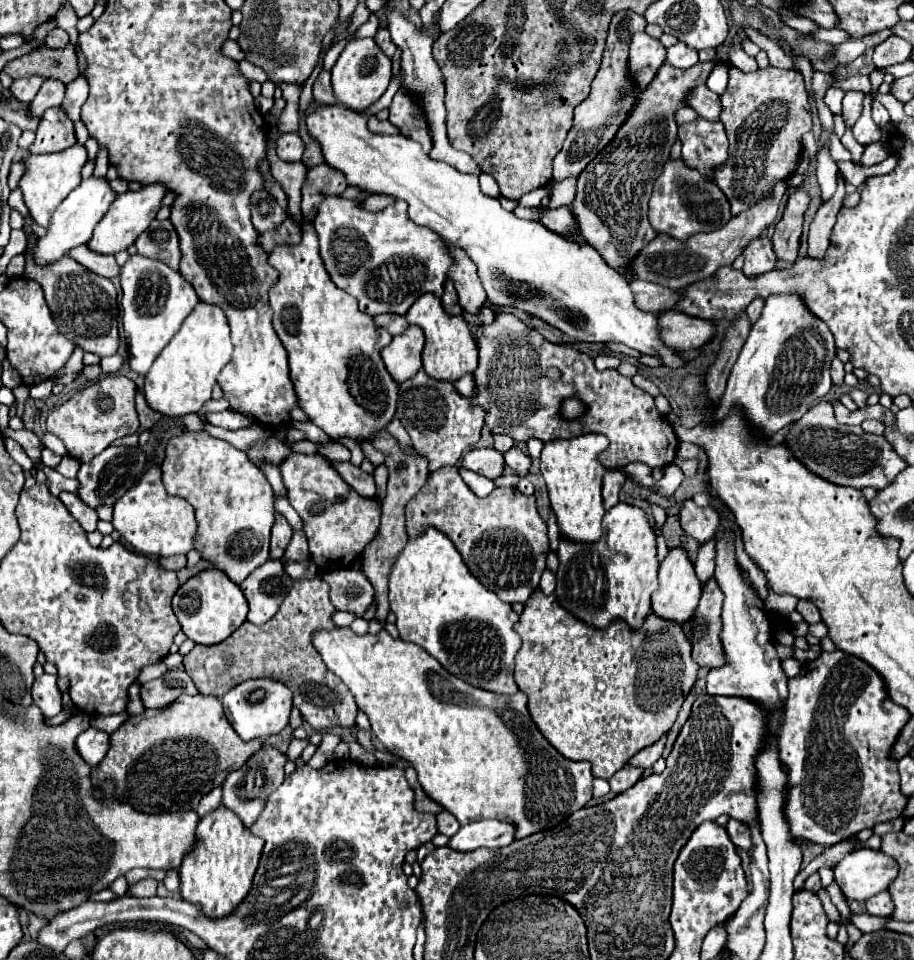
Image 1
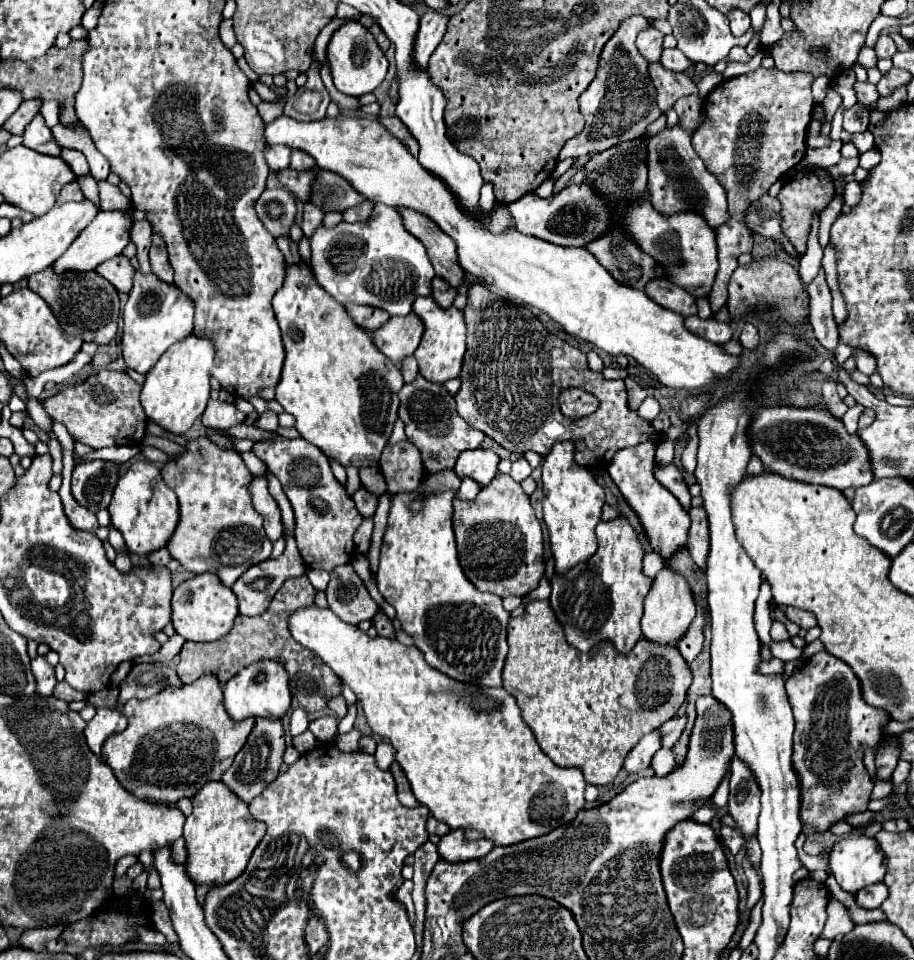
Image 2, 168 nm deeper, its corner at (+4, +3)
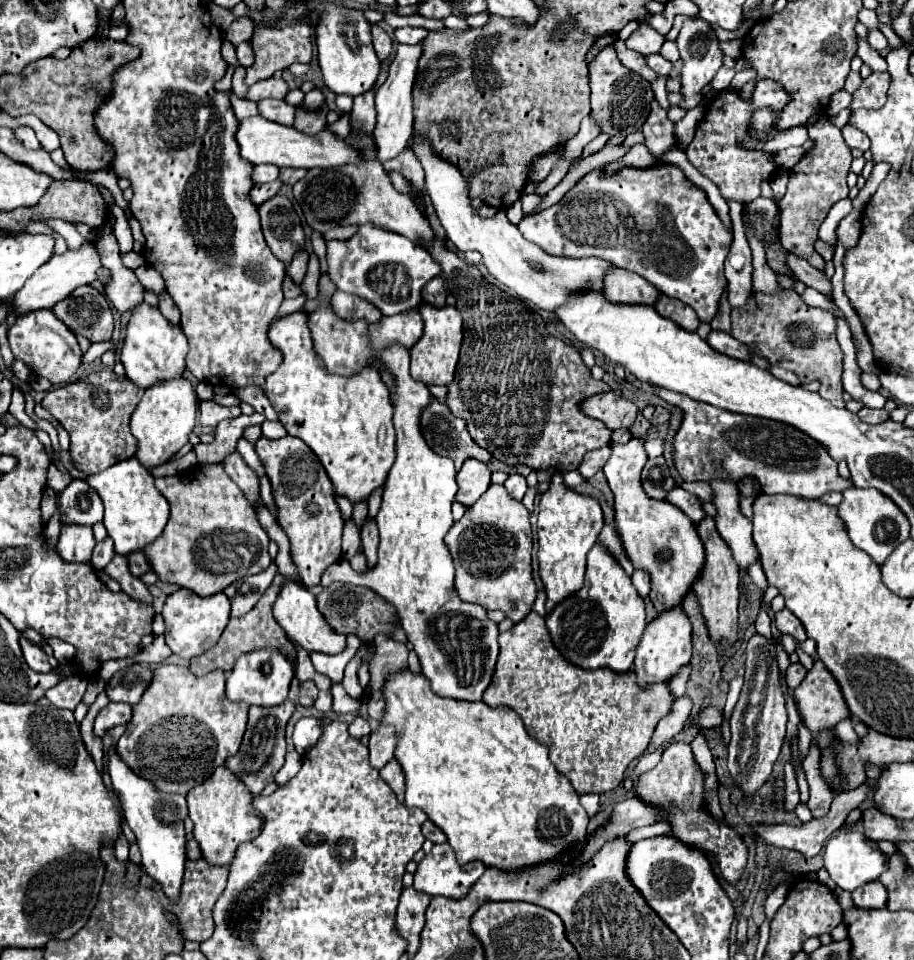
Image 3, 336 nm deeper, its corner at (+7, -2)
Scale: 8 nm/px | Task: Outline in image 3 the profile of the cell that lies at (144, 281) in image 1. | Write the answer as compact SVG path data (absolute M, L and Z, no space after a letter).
M140 302L130 312L130 322L126 326L126 338L120 352L120 362L126 368L126 376L142 386L148 388L158 380L178 378L186 370L186 354L188 354L188 338L180 326L166 320L158 306L150 306Z

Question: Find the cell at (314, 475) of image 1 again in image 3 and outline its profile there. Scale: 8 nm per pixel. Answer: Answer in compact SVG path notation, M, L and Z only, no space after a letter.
M284 436L280 440L268 440L268 438L260 438L256 442L256 452L266 468L266 474L270 478L272 484L272 492L274 492L274 500L278 506L278 524L282 526L282 530L288 534L290 538L290 552L292 552L292 560L298 566L300 578L306 586L314 586L320 584L320 576L322 572L338 562L342 558L342 530L344 530L344 518L342 512L334 500L334 486L322 466L322 462L318 460L318 456L300 440L300 438L292 438L292 436Z

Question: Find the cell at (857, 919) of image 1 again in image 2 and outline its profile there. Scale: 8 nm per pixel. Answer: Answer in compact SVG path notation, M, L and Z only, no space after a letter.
M831 899L829 907L827 907L827 913L829 913L829 919L827 919L827 925L821 933L823 939L833 941L837 935L845 935L853 927L853 923L849 919L849 911L839 901Z

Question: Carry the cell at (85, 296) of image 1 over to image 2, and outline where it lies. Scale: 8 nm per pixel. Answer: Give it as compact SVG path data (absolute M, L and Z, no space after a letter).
M49 267L29 277L29 289L47 301L65 333L81 335L83 341L95 341L97 345L107 345L115 337L119 317L119 295L115 287L109 281L101 279L101 275L97 275L95 271L53 275L53 269Z

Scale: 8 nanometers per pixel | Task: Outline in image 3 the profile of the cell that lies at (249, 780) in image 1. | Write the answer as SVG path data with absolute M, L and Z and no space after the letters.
M286 700L280 706L274 708L250 708L250 718L248 718L248 728L242 740L242 746L236 756L230 756L226 760L226 768L246 784L246 788L258 796L268 782L274 780L278 770L284 764L284 754L286 754L286 742L284 742L284 728L288 718L294 712L294 702Z

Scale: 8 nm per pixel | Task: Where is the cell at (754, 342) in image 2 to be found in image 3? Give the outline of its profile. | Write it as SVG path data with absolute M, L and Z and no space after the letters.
M770 366L769 371L776 376L776 378L783 380L785 382L788 382L789 384L792 384L793 386L797 386L800 384L800 381L797 377L797 375L792 373L791 371L785 370L783 368L777 367L777 366Z

